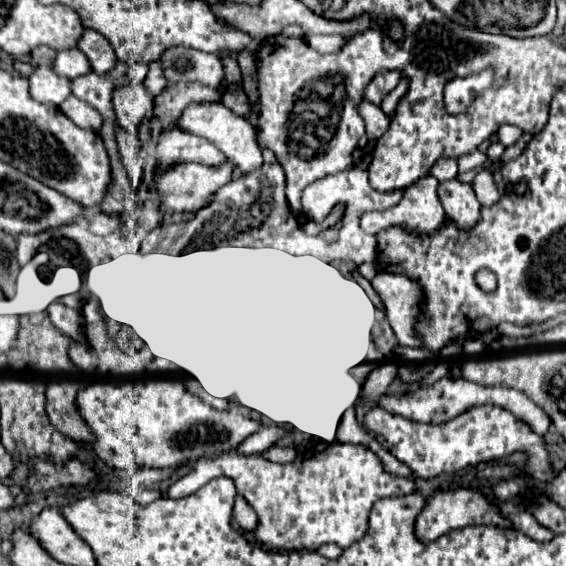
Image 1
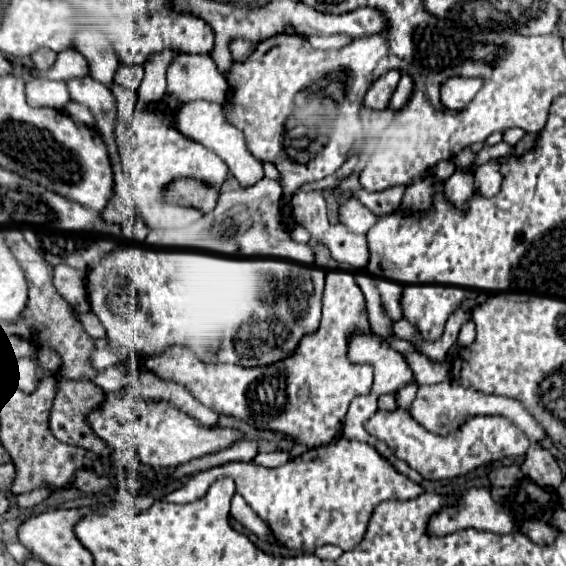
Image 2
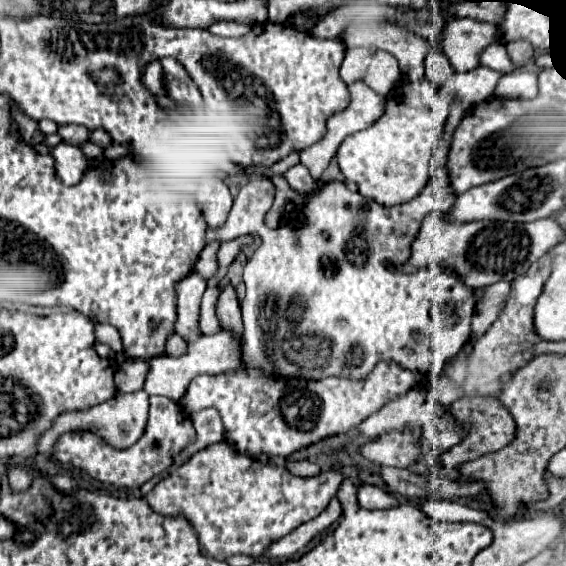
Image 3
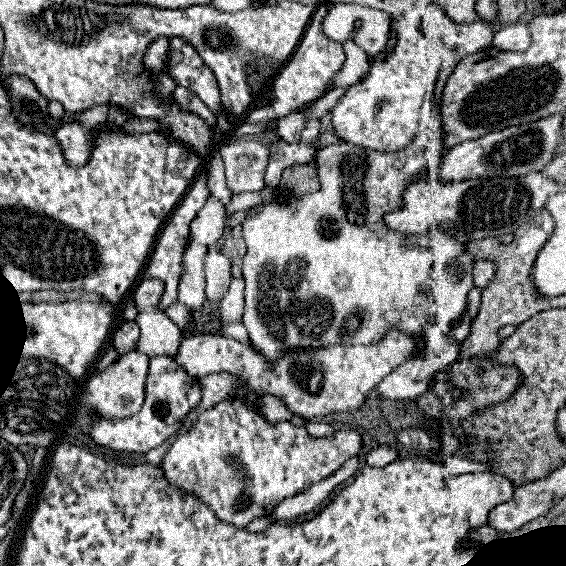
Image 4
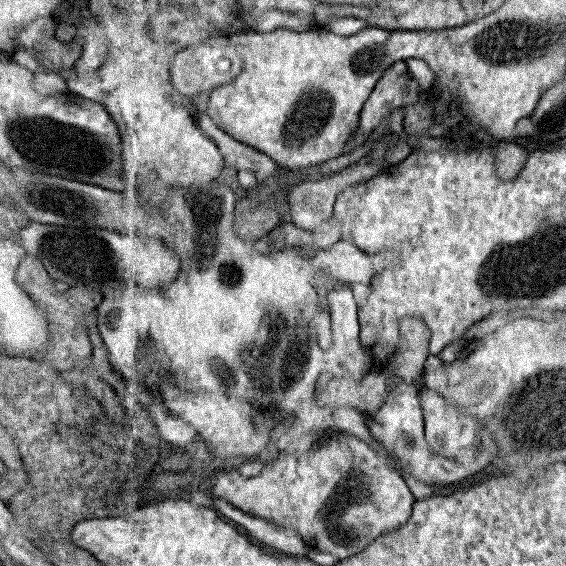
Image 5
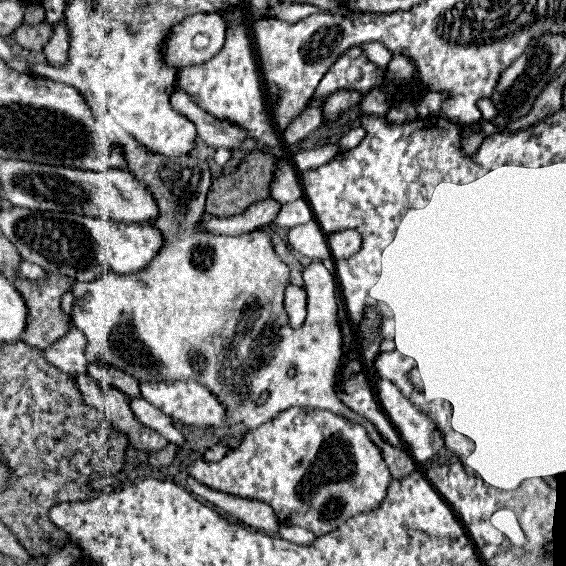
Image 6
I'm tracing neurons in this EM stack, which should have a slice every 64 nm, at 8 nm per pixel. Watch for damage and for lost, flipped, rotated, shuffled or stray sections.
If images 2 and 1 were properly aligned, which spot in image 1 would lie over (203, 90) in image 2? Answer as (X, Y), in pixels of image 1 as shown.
(204, 84)

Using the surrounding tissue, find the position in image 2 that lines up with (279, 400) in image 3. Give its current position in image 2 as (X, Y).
(287, 393)

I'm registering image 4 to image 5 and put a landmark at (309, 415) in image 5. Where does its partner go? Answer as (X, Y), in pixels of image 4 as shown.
(261, 377)

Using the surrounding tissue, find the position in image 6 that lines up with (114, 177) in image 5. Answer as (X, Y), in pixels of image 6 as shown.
(87, 158)

